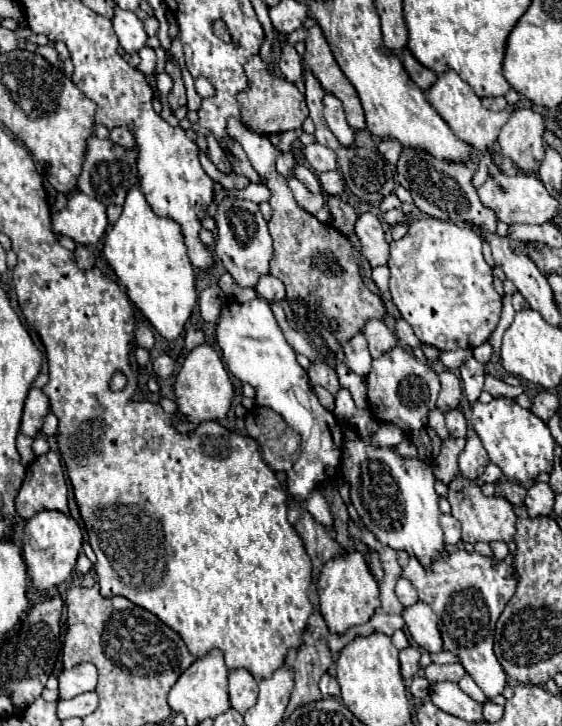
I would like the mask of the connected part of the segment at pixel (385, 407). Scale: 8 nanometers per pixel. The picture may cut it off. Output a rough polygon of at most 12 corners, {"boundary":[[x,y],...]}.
{"boundary":[[402,347],[374,359],[368,409],[404,433],[428,425],[440,381]]}

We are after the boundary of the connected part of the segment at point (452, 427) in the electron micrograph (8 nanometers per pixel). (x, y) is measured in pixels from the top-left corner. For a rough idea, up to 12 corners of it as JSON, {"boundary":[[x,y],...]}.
{"boundary":[[460,409],[446,415],[446,427],[452,437],[466,439],[466,419]]}

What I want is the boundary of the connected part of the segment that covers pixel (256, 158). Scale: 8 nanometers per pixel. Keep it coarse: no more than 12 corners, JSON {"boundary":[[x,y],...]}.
{"boundary":[[228,121],[274,211],[270,273],[342,345],[384,319],[354,249],[298,207],[266,135]]}

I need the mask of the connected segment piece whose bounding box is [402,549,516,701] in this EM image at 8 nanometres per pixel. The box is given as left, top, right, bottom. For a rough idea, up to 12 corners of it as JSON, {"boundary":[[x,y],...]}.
{"boundary":[[458,549],[402,573],[488,701],[506,687],[494,625],[512,555]]}

